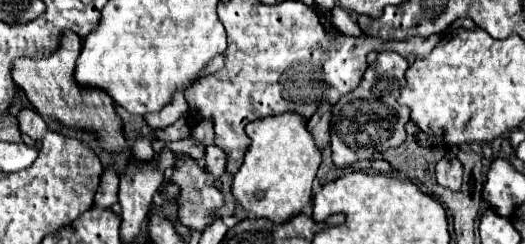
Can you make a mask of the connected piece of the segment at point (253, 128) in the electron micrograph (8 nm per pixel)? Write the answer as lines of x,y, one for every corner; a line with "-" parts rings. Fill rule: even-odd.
296,113
256,119
246,125
246,133
250,137
250,145
234,175
232,197
254,217
272,219
272,223
286,223
302,213
312,199
312,183
322,161
320,149
306,131
306,121

